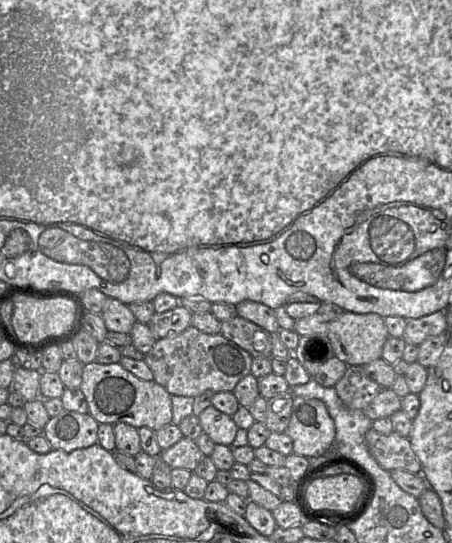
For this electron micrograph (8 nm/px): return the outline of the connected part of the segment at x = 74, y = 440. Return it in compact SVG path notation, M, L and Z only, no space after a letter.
M63 409L49 419L43 435L52 450L74 451L98 443L99 423L89 413Z

